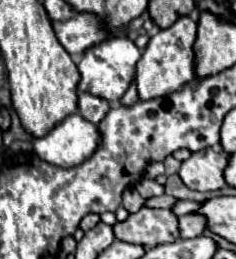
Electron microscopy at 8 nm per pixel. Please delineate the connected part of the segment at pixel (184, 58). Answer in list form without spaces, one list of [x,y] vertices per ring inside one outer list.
[[[183,16],[177,20],[171,28],[159,30],[155,36],[151,36],[141,60],[137,62],[137,94],[139,100],[153,100],[159,96],[167,96],[171,92],[181,90],[185,84],[189,84],[195,76],[193,72],[193,42],[197,34],[197,24],[189,18]]]

